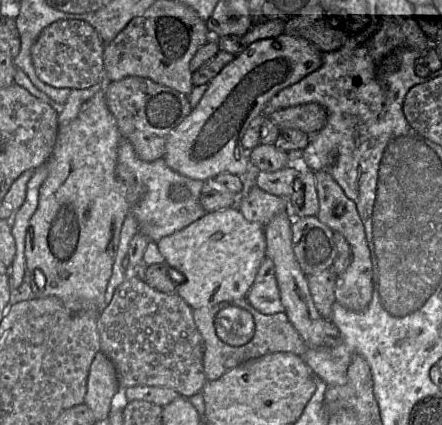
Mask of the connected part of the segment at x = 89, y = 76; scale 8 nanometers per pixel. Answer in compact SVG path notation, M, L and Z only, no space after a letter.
M78 19L60 20L46 27L31 47L38 78L55 88L86 89L103 79L104 43L96 30Z

